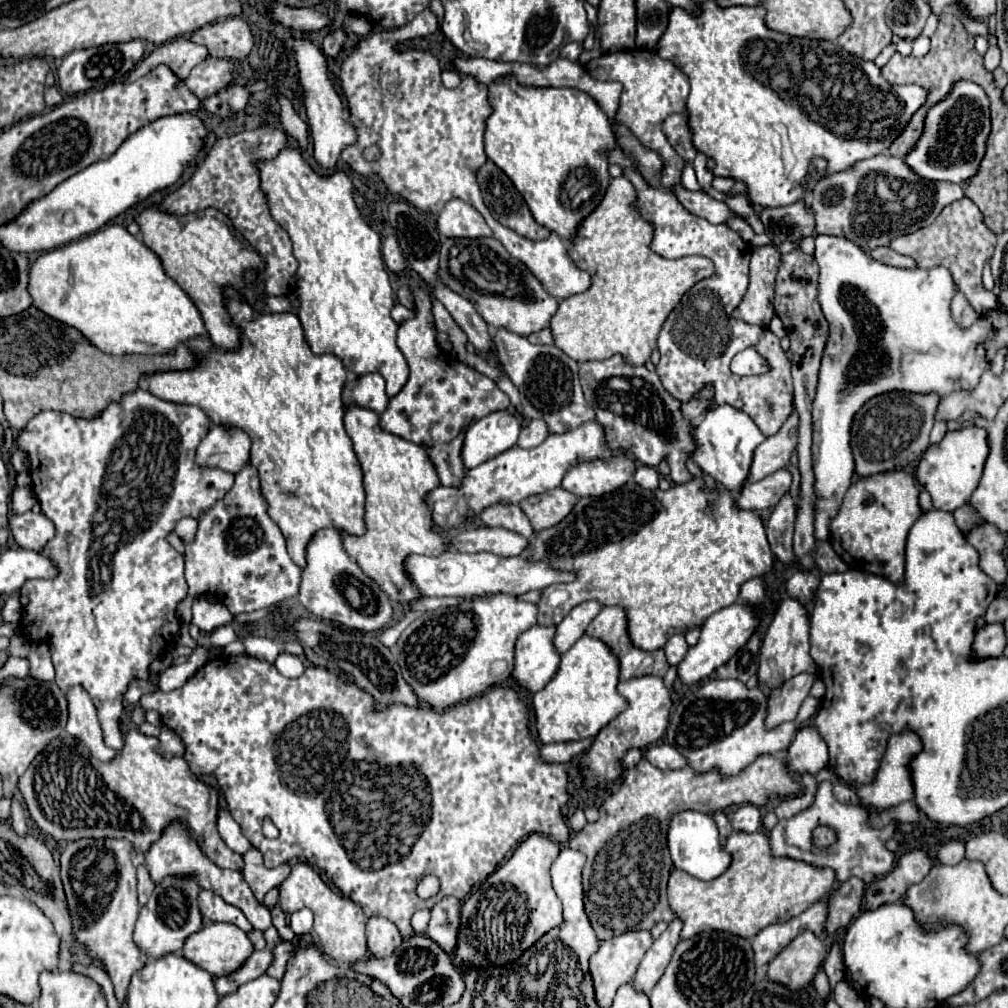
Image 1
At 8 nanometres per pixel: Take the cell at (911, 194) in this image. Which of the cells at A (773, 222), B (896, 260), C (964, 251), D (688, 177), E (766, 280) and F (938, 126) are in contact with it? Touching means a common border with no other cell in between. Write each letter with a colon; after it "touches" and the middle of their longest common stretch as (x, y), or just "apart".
A: touches (814, 216)
B: touches (878, 246)
C: touches (929, 224)
D: apart
E: apart
F: touches (928, 177)

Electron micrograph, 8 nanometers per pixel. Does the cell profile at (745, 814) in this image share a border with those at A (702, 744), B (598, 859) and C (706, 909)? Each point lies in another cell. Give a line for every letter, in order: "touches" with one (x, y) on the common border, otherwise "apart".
A: apart
B: touches (746, 802)
C: touches (749, 832)

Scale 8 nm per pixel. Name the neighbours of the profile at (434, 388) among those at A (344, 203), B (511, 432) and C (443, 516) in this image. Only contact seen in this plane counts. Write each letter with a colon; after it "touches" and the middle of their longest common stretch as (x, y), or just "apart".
A: touches (406, 362)
B: touches (467, 428)
C: touches (456, 486)

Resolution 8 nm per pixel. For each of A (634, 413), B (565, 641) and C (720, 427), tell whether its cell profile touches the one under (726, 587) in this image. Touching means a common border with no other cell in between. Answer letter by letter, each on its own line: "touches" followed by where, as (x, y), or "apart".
A: touches (683, 482)
B: touches (579, 604)
C: touches (719, 485)

